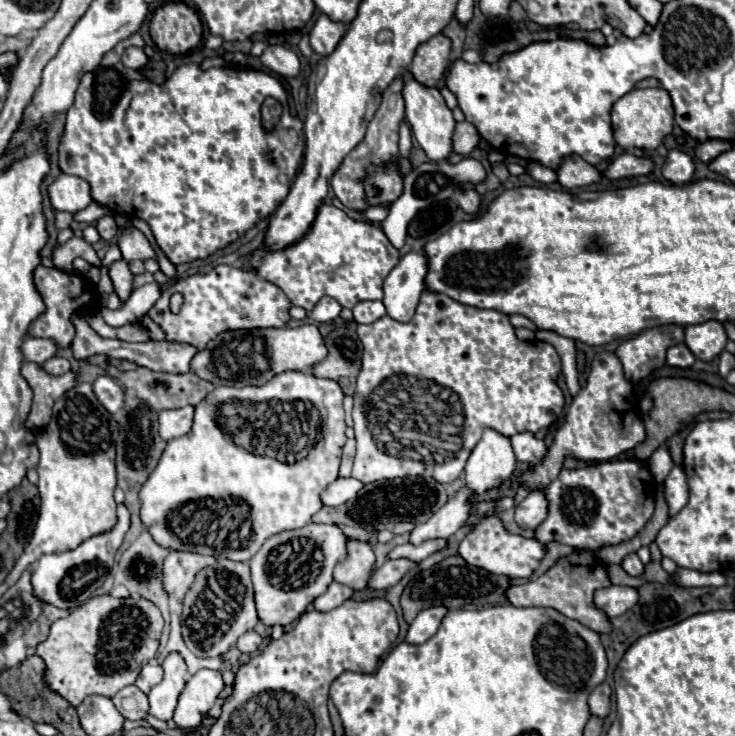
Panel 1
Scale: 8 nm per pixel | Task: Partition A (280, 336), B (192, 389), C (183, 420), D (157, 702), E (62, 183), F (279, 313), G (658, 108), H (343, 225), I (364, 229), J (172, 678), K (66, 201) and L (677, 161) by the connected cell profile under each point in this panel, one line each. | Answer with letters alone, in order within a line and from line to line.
A
B
C
D J
E K
F
G
H I
L

